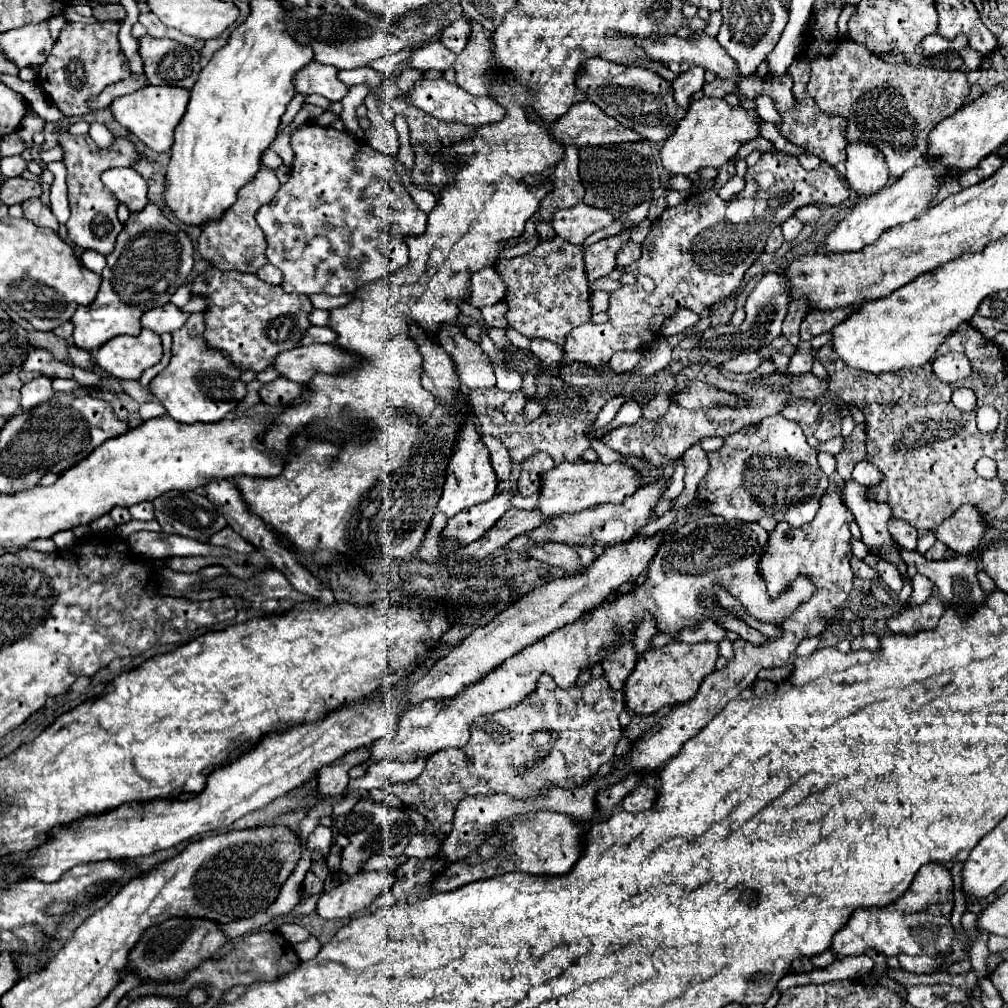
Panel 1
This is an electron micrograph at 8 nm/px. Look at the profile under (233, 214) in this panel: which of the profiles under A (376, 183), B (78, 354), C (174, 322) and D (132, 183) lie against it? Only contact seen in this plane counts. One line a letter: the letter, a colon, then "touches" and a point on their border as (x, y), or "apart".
A: touches (261, 227)
B: apart
C: apart
D: apart

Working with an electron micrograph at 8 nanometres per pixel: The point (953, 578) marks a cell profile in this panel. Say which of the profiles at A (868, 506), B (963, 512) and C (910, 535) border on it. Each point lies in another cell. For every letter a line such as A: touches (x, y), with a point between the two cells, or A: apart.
A: touches (903, 558)
B: touches (959, 553)
C: touches (908, 550)

